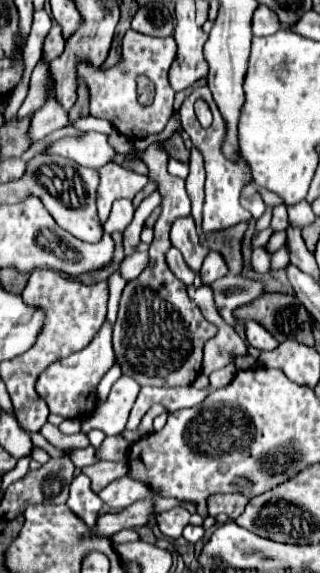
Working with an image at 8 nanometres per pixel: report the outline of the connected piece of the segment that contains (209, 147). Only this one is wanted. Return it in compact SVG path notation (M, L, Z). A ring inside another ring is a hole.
M204 86L204 88L194 88L192 94L184 100L182 108L180 108L180 120L182 120L182 128L188 132L192 144L200 150L200 154L204 156L204 168L206 168L206 202L204 202L204 222L202 222L202 228L204 232L214 232L214 230L224 230L224 228L230 228L238 222L246 222L250 220L250 212L246 212L242 206L240 206L240 190L242 190L242 184L244 180L248 180L250 176L250 168L246 168L246 162L242 160L242 168L238 168L238 164L230 164L230 160L226 160L220 152L220 146L222 146L222 136L226 136L226 128L222 128L222 114L218 112L218 108L214 108L214 100L210 96L210 88ZM196 100L204 100L208 102L212 114L214 114L214 122L210 128L202 128L200 122L196 120L194 116L194 102Z

